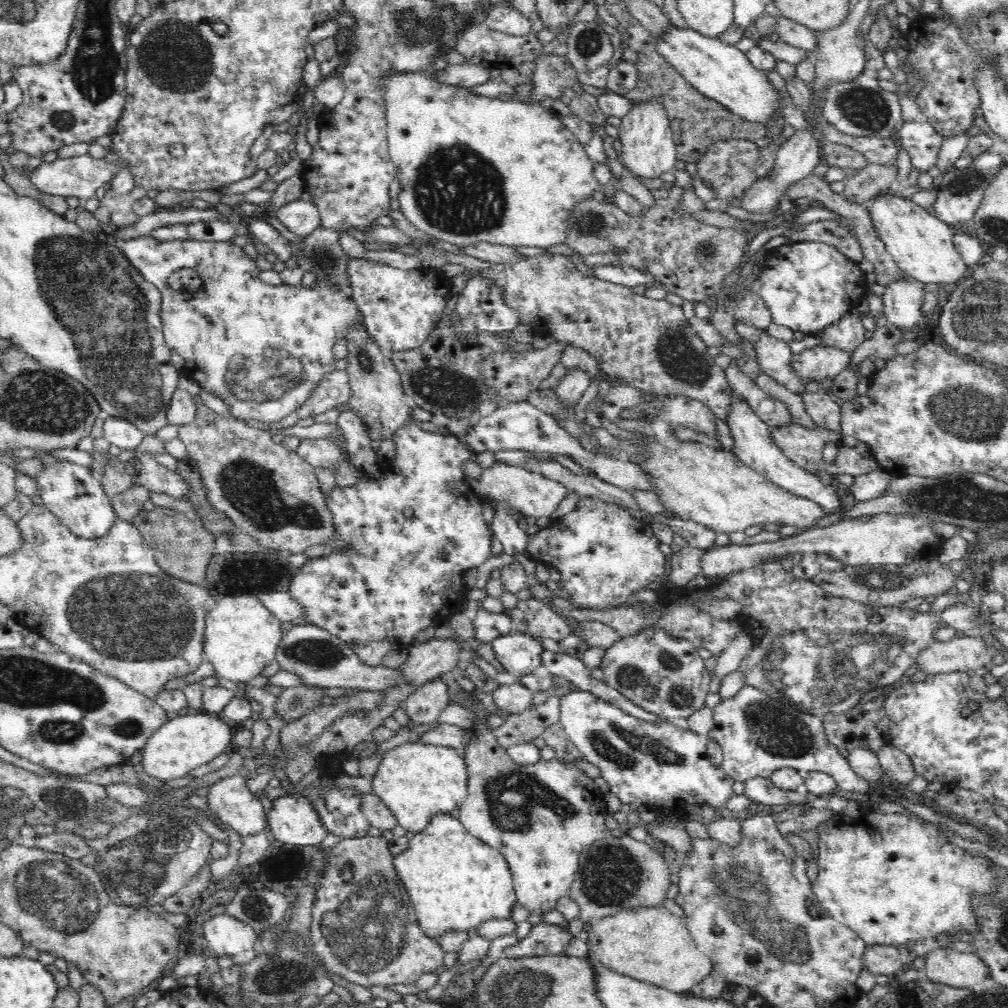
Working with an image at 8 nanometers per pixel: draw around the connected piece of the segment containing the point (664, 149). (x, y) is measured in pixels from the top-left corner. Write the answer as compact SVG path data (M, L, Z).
M642 102L629 110L629 113L617 122L619 139L622 142L621 160L628 172L638 180L654 180L664 172L672 172L677 161L677 148L673 132L665 110L659 102Z

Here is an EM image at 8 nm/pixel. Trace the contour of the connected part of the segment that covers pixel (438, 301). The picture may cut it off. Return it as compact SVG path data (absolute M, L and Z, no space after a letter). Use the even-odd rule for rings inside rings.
M364 258L350 262L349 274L353 296L364 314L368 333L387 354L424 344L437 328L452 297L450 278L432 269L400 270Z

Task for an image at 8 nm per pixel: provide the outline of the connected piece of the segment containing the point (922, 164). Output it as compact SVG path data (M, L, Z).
M911 120L902 125L899 135L910 158L919 172L930 170L938 158L943 136L924 121Z

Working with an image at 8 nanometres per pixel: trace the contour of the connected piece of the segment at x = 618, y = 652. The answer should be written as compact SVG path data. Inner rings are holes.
M659 626L648 628L632 636L619 638L608 650L605 650L600 668L604 673L603 681L620 691L638 706L667 718L688 718L694 712L706 707L706 696L710 694L711 671L698 655L696 647L688 640L671 638Z

